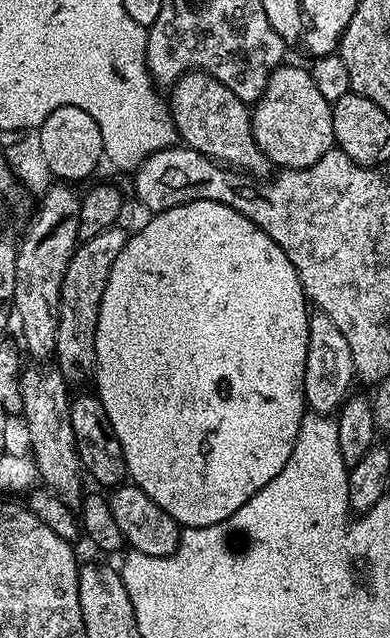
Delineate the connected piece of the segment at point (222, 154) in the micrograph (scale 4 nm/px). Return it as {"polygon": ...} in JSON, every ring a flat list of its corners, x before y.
{"polygon":[[207,72,184,73,169,92,170,116,185,147,233,168,235,172,244,172,247,176,266,178,271,175,270,160,264,150,256,146,256,138,252,134,251,109,247,101,236,98,236,94,228,90,228,86,224,86]]}

